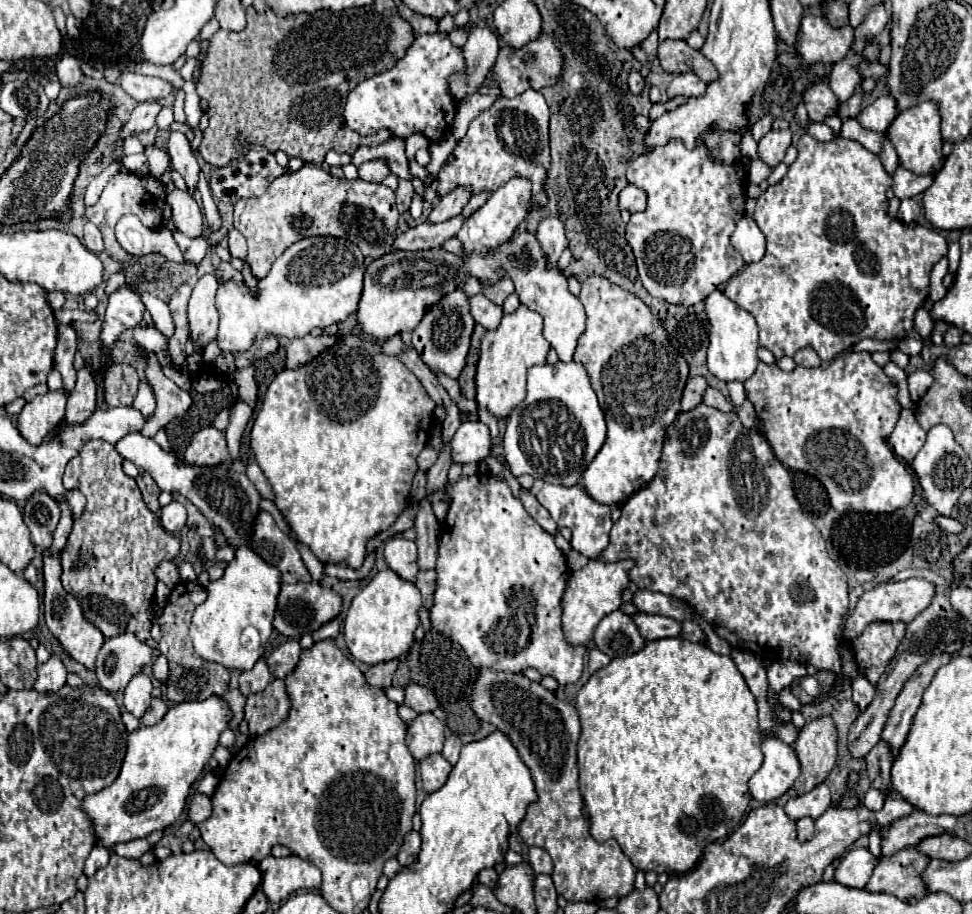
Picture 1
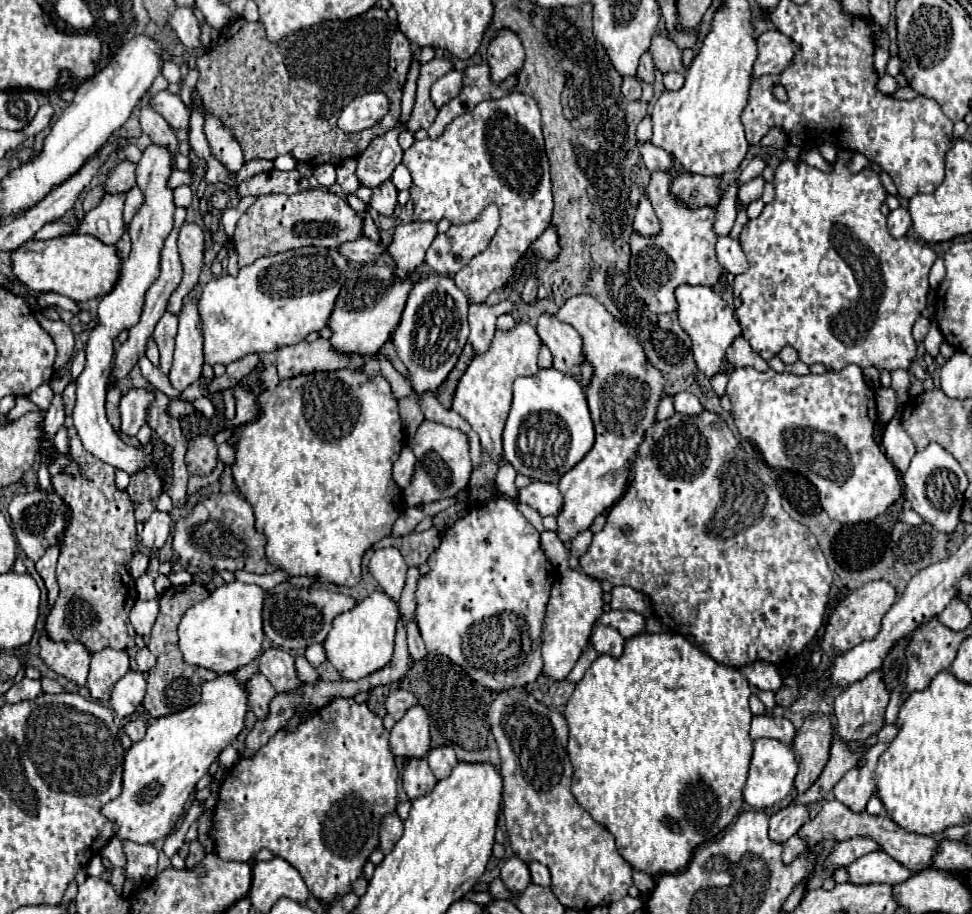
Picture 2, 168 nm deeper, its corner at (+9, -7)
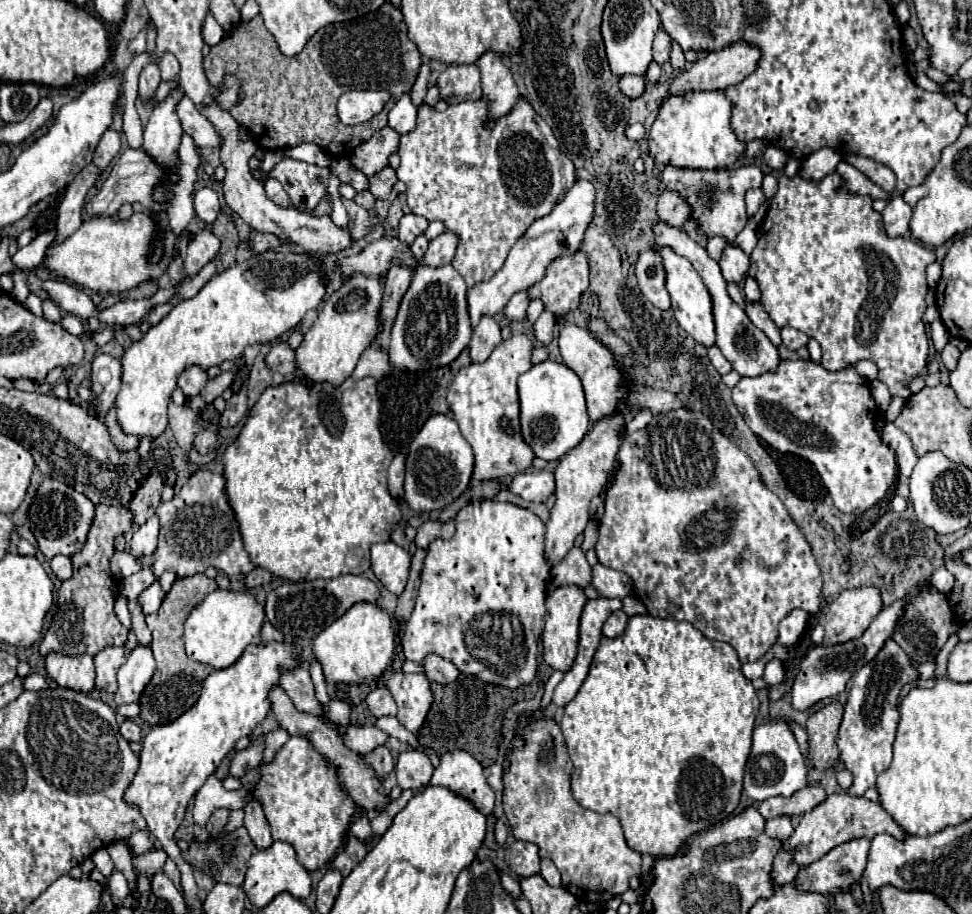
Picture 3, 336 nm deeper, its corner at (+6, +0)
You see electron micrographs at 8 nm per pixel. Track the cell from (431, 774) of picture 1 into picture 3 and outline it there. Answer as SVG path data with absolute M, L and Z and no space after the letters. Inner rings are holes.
M405 750L397 758L395 774L397 774L397 784L403 790L411 788L415 792L429 784L433 766L431 766L431 760L427 754L419 752L419 750Z

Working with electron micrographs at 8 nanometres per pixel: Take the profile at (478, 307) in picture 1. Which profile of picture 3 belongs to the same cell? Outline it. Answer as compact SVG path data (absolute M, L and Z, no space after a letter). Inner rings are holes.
M487 316L481 318L479 326L473 330L471 342L469 342L469 350L471 350L471 362L485 362L489 358L489 354L495 350L495 346L499 346L501 342L501 330L499 324L495 322L495 318Z

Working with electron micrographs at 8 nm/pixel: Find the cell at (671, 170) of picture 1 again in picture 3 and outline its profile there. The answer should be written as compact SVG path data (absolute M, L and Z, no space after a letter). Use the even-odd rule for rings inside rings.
M655 248L645 250L635 266L635 276L639 282L639 288L643 296L659 310L671 308L671 298L665 288L665 270L659 262L659 254L655 254Z

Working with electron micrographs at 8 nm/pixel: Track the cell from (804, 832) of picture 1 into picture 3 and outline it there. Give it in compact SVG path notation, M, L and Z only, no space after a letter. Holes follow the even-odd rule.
M779 850L775 860L773 860L773 868L771 868L771 880L773 880L775 888L793 882L797 872L799 872L799 866L791 858L791 854L787 850Z

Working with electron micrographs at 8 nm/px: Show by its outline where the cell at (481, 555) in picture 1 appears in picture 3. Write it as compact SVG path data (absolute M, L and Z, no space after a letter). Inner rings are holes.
M483 500L459 510L455 526L457 532L451 540L435 538L429 544L415 608L403 632L405 658L423 664L427 654L439 654L455 662L461 672L475 674L483 682L505 688L529 684L537 674L537 638L543 632L545 586L551 576L543 558L545 524L531 510L511 502Z

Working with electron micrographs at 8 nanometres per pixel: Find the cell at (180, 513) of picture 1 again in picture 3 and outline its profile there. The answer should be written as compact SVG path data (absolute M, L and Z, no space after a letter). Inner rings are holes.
M151 516L131 538L131 546L129 546L129 554L131 556L151 556L155 552L159 540L159 520L155 516Z

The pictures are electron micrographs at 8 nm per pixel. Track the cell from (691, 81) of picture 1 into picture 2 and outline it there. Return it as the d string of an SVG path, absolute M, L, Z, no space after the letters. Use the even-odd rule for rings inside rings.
M666 73L666 75L664 75L664 87L666 87L668 91L678 91L678 89L682 89L682 87L684 87L684 75L680 75L680 73Z

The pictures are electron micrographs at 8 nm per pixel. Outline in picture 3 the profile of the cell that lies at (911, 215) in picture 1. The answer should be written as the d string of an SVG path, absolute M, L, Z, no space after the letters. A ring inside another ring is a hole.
M897 196L897 198L891 198L887 202L885 210L881 212L881 218L883 218L883 230L889 238L905 236L909 232L911 208L901 196Z

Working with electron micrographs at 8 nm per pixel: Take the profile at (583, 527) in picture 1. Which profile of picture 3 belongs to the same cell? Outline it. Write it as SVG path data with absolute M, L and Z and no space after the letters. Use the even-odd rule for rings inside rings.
M549 470L523 472L513 478L509 490L527 502L545 502L555 490L555 478Z

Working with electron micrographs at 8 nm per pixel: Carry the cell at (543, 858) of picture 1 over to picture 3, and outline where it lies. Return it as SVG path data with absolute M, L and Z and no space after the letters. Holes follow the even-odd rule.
M547 858L541 860L541 876L545 878L547 884L551 884L551 886L561 886L561 874L559 874L557 866L555 866L551 860L547 860Z

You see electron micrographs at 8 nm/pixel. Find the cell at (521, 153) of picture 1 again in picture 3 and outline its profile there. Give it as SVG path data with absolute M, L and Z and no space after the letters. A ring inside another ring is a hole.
M519 98L519 102L515 104L515 108L499 118L495 122L493 128L485 128L485 122L487 122L487 104L483 100L475 100L475 102L461 102L461 104L453 104L449 106L447 110L443 112L437 112L433 106L427 106L427 104L421 104L419 106L419 112L417 112L417 124L415 124L415 130L407 132L407 134L401 134L399 136L399 158L401 158L401 164L397 168L397 178L401 182L405 182L407 190L405 190L405 196L407 196L407 206L413 214L417 216L423 216L427 218L429 222L431 220L441 220L445 230L447 232L455 232L459 236L459 244L457 244L457 250L455 250L455 256L453 256L453 268L463 276L463 280L467 282L467 286L473 286L473 284L479 284L479 282L487 282L493 278L493 274L503 266L511 246L525 234L525 230L539 218L547 216L555 206L557 202L561 202L565 198L565 194L569 192L569 188L575 184L575 166L573 164L565 164L565 158L561 154L561 148L559 148L559 142L553 134L553 130L547 126L547 122L535 114L535 110L531 108L531 104L525 100L525 98Z

